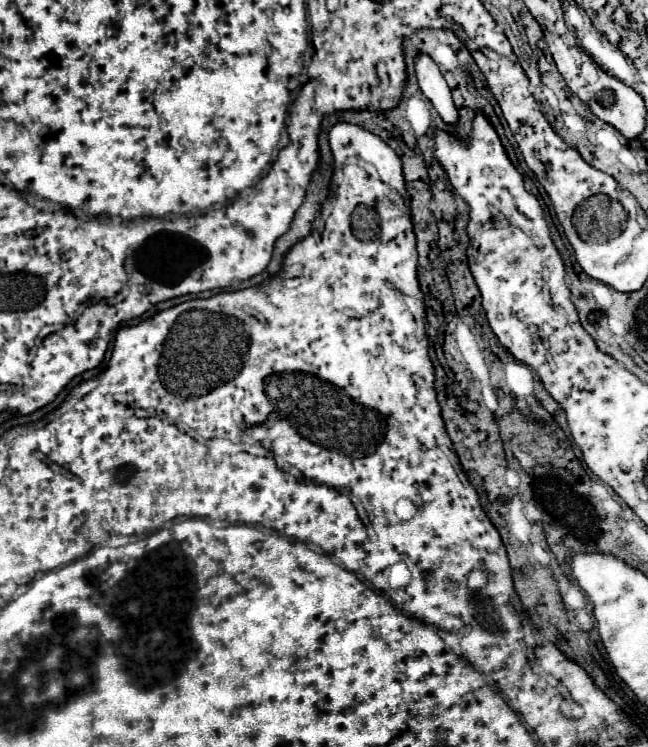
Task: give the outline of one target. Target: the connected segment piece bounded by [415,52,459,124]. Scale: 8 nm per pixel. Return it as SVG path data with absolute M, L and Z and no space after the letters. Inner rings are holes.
M419 52L415 56L415 74L417 74L421 92L431 100L431 104L441 114L441 118L447 124L453 124L459 116L457 116L457 108L451 100L451 90L443 78L441 70L437 68L437 64L431 60L429 54Z

